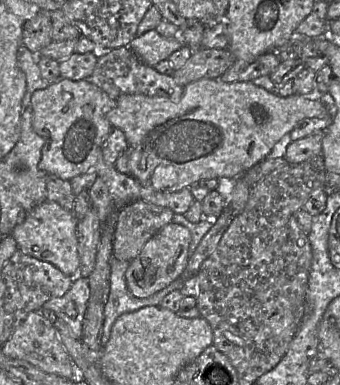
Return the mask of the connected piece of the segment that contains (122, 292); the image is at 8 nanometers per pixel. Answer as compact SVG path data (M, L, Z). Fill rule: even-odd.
M110 259L110 286L104 306L104 321L100 336L101 347L109 341L112 326L116 319L124 314L137 311L147 306L160 306L162 299L169 294L168 286L147 298L136 298L128 290L125 273L130 261Z

